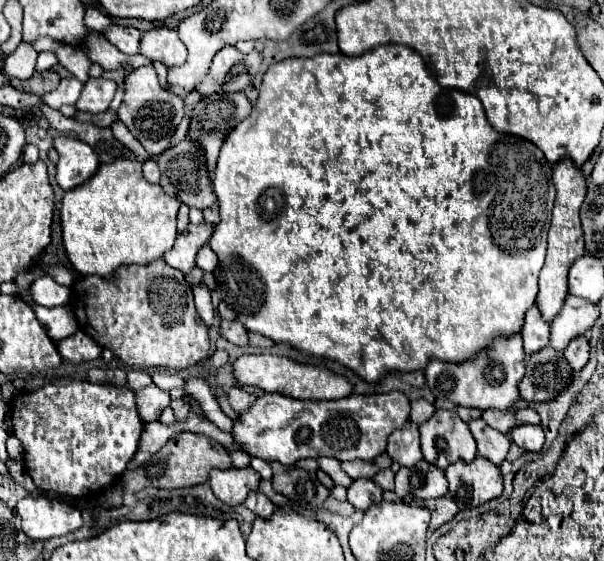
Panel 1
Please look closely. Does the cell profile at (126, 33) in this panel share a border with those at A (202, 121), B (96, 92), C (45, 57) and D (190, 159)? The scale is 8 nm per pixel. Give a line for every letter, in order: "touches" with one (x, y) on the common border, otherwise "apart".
A: apart
B: apart
C: apart
D: apart

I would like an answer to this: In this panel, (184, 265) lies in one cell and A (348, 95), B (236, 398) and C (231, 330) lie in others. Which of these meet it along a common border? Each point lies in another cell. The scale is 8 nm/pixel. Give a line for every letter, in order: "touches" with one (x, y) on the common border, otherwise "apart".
A: touches (211, 233)
B: apart
C: apart

